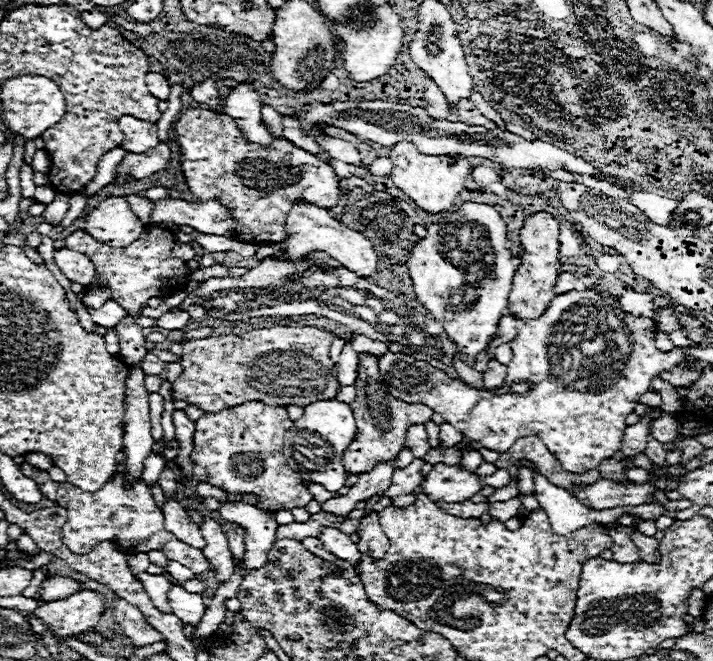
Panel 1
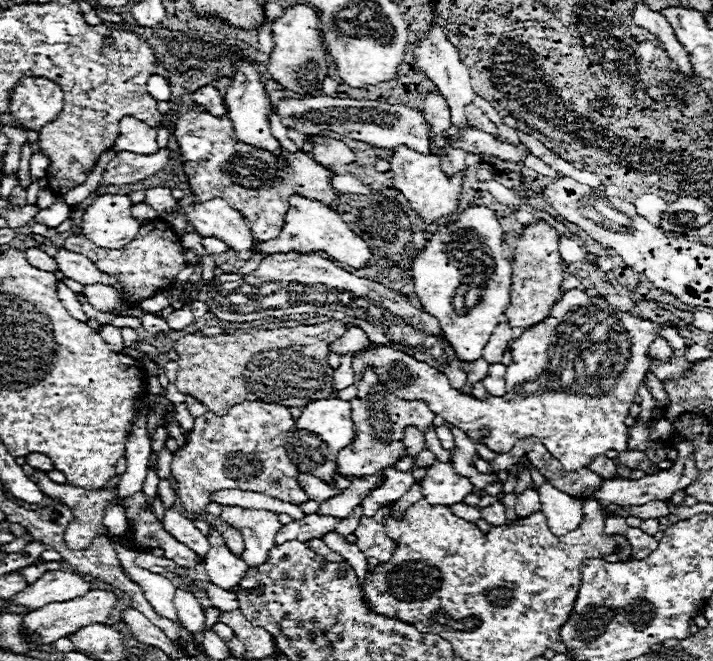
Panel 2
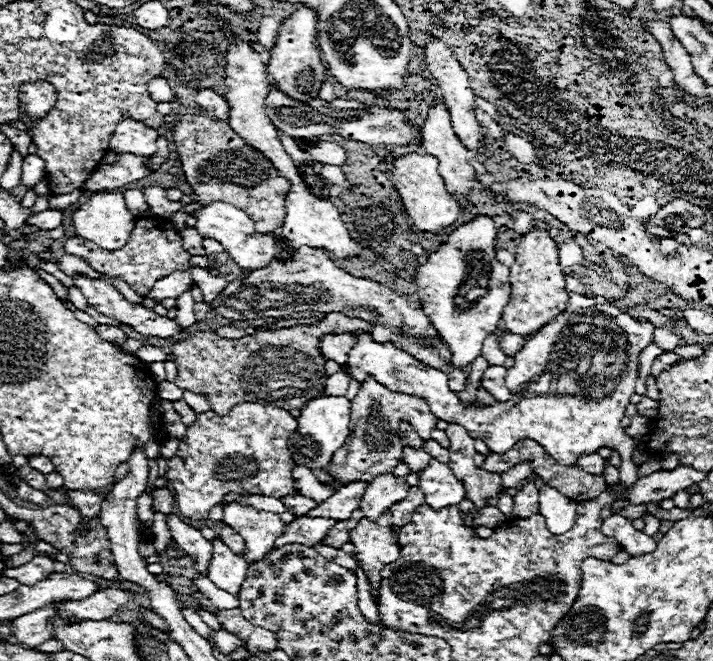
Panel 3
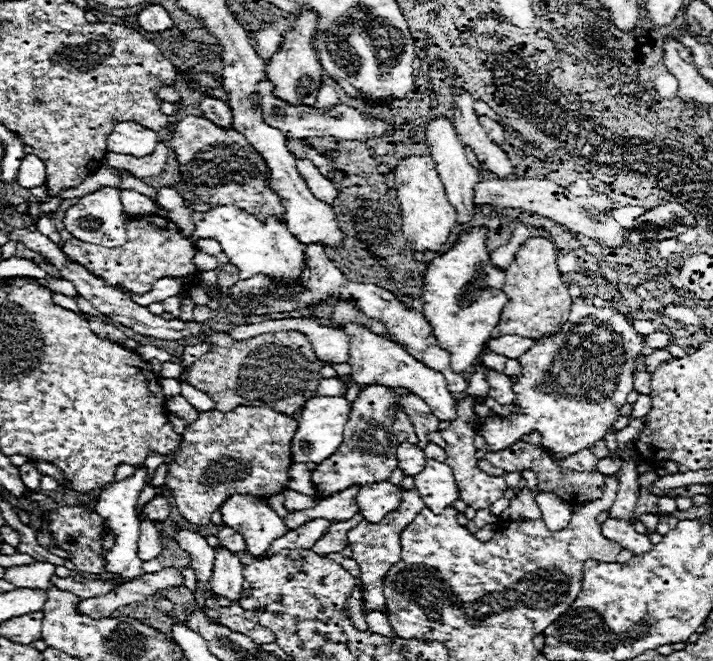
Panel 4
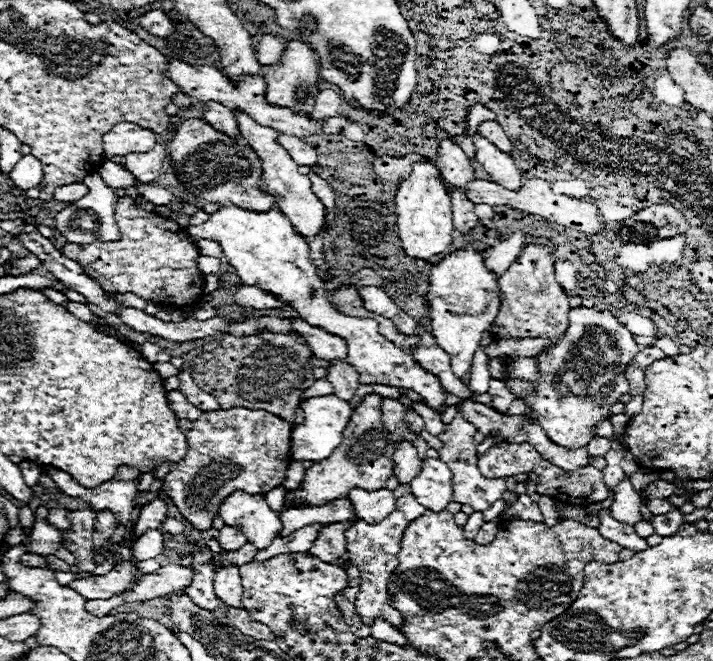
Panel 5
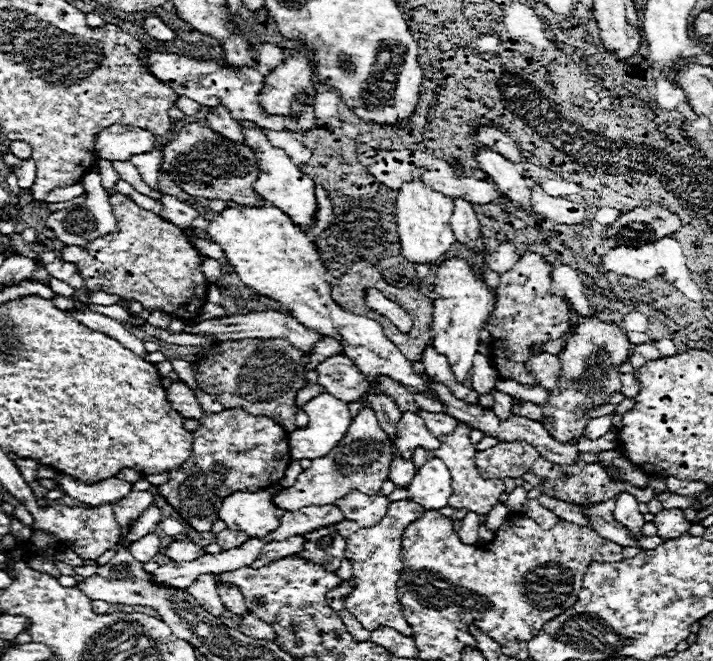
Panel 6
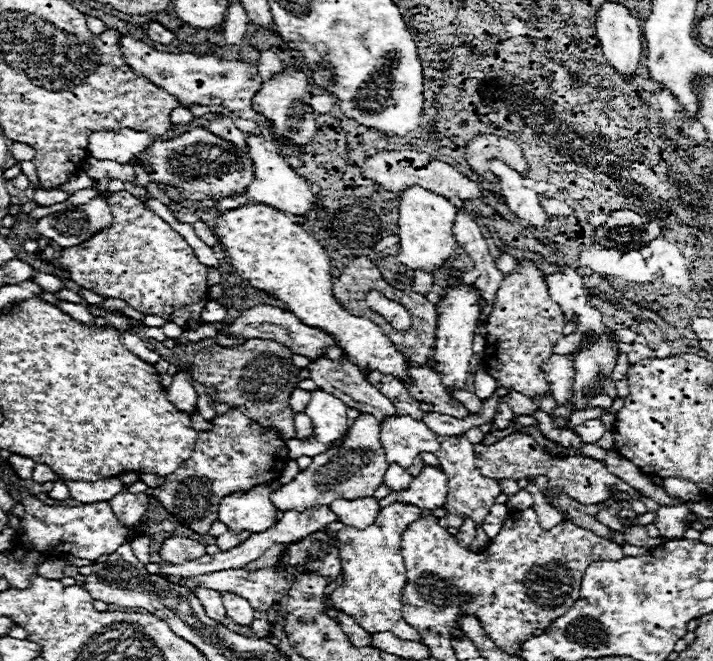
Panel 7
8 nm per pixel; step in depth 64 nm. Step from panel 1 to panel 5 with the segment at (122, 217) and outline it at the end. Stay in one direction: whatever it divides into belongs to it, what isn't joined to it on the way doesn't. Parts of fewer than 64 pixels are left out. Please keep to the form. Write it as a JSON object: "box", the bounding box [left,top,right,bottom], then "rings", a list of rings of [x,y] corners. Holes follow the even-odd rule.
{"box":[56,174,122,244],"rings":[[[90,174],[84,178],[84,184],[90,188],[88,196],[84,196],[82,200],[74,202],[72,206],[64,208],[62,212],[56,214],[56,228],[68,238],[68,242],[76,242],[76,244],[92,244],[96,240],[104,240],[104,242],[116,242],[122,238],[120,228],[116,224],[116,190],[106,186],[100,178],[100,174]]]}

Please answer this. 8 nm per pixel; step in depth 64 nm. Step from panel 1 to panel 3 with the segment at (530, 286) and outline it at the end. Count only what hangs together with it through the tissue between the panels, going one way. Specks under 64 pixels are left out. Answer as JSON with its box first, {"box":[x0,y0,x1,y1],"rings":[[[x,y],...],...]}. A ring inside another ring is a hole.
{"box":[502,228,568,334],"rings":[[[532,228],[524,234],[516,246],[516,262],[510,266],[510,292],[512,298],[504,308],[502,330],[512,334],[534,334],[544,324],[548,324],[556,314],[566,308],[568,292],[564,290],[564,272],[558,262],[556,240],[546,230]]]}

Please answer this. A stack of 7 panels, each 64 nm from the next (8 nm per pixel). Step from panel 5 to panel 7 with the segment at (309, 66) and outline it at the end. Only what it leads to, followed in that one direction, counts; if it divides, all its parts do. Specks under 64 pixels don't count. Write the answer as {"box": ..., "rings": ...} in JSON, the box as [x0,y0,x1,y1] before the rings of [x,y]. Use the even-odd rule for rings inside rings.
{"box":[254,66,316,146],"rings":[[[290,66],[278,74],[274,74],[270,80],[266,80],[260,88],[260,92],[254,96],[254,108],[262,112],[268,120],[274,122],[274,132],[280,138],[286,138],[292,146],[306,146],[310,138],[316,134],[316,120],[312,116],[312,106],[306,104],[310,98],[310,84],[304,70]]]}

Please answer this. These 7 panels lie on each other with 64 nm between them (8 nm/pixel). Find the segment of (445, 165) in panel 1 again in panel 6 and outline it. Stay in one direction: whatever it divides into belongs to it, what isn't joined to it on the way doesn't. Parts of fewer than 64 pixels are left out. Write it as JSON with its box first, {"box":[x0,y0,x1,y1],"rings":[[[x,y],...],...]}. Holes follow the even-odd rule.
{"box":[396,170,456,264],"rings":[[[416,170],[416,176],[412,182],[404,182],[398,190],[396,198],[396,222],[398,222],[398,236],[402,244],[402,256],[408,262],[414,264],[432,264],[436,258],[446,254],[450,246],[456,242],[452,228],[450,228],[450,216],[454,212],[454,204],[448,196],[442,192],[432,190],[430,186],[424,186],[420,180],[422,170]]]}

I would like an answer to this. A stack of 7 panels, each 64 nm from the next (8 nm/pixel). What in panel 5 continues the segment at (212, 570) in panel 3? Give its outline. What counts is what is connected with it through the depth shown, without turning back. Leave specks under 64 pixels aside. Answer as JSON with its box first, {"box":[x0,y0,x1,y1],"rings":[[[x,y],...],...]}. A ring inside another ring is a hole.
{"box":[214,564,242,608],"rings":[[[228,564],[228,568],[216,568],[214,592],[226,606],[242,608],[242,580],[236,564]]]}

